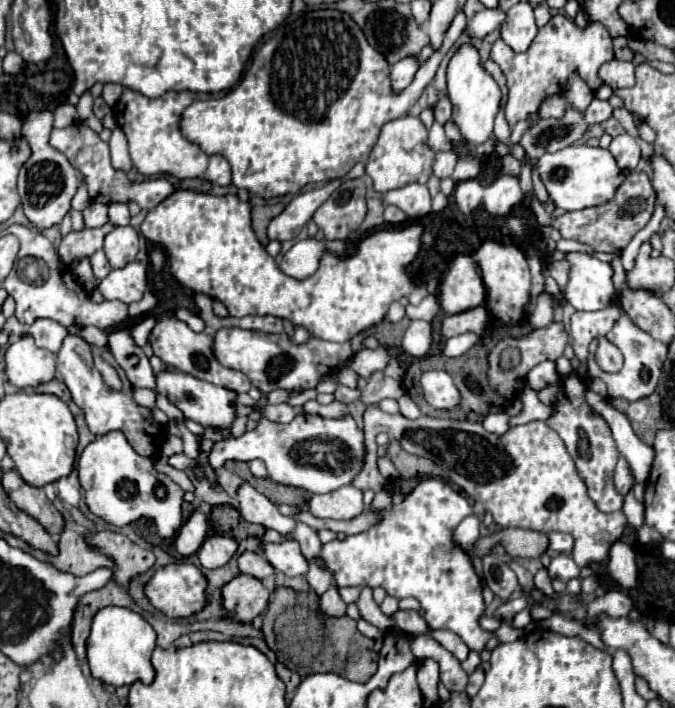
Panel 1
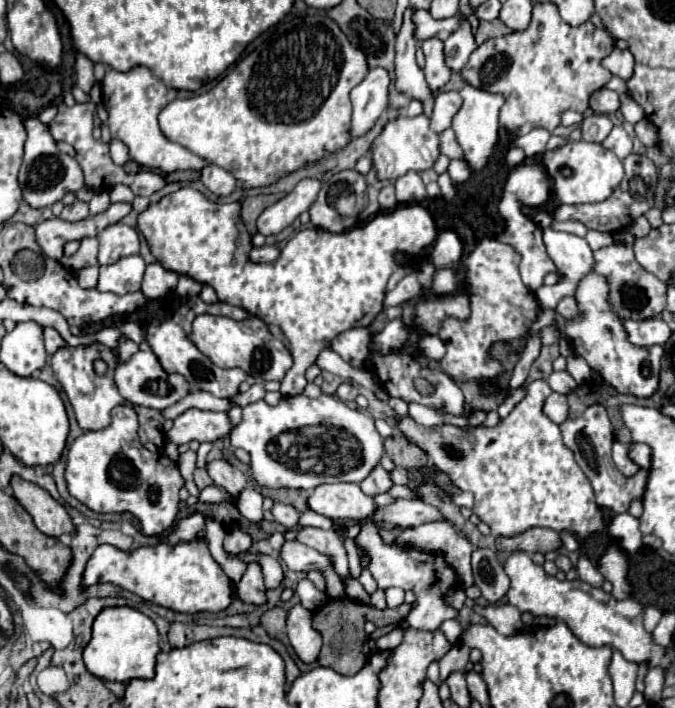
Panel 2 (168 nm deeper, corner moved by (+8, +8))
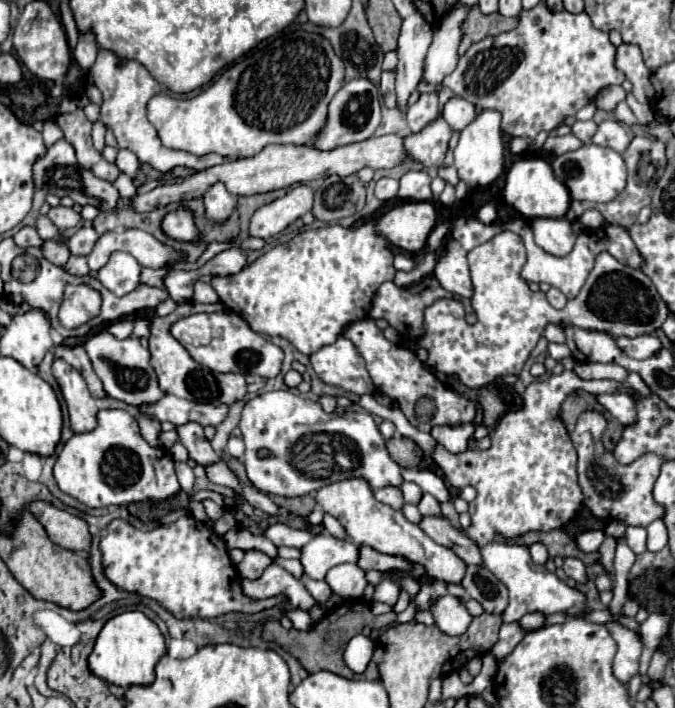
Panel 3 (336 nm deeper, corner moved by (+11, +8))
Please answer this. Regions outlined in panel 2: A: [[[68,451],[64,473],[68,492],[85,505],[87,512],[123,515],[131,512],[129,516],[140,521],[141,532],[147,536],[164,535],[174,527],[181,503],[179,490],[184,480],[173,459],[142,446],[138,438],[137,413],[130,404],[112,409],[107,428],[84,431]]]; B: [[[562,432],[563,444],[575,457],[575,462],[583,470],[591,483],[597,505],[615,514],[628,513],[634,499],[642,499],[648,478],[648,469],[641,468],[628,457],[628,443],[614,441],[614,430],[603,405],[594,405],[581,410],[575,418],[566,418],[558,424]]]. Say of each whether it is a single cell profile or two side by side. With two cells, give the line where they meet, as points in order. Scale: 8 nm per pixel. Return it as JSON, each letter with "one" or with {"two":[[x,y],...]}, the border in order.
{"A":"one","B":{"two":[[614,441],[611,444],[611,459],[614,465],[626,476],[633,475],[640,469]]}}

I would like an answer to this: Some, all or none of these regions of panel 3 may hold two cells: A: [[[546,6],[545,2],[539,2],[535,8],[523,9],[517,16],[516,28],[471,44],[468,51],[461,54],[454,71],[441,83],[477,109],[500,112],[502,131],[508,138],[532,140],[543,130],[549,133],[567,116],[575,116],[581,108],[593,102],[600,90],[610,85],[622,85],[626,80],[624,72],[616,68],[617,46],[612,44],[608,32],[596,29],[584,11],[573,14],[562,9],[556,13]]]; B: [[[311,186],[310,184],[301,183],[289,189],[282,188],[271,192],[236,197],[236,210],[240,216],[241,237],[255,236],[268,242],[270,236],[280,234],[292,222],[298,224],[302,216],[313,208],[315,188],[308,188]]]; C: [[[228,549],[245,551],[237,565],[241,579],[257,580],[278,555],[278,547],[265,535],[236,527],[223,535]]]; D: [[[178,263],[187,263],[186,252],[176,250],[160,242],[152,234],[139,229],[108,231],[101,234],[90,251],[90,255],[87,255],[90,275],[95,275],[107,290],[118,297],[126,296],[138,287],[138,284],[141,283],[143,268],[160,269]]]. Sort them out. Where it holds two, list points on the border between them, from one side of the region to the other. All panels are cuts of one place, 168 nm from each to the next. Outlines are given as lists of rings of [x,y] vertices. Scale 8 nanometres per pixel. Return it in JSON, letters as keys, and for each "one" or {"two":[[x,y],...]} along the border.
{"A":"one","B":{"two":[[288,189],[283,195],[262,205],[251,216],[248,222],[249,234]]},"C":{"two":[[245,551],[247,549],[258,549],[273,559]]},"D":{"two":[[143,267],[126,251],[116,250],[94,274]]}}

